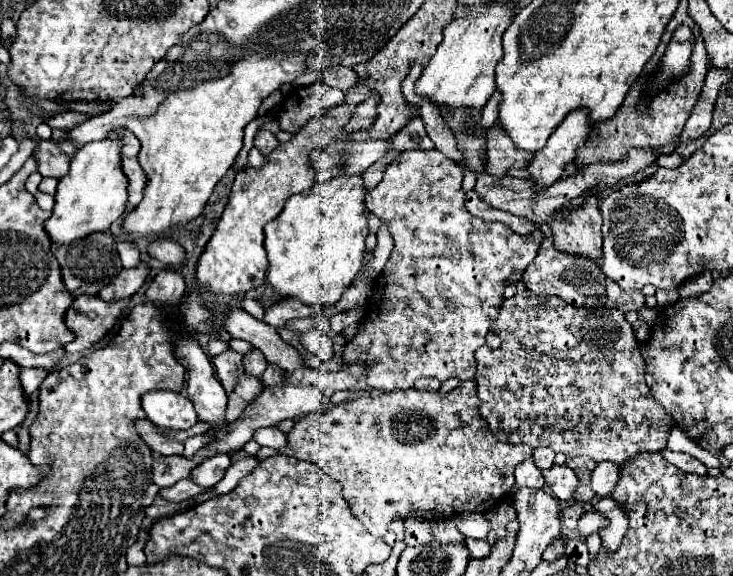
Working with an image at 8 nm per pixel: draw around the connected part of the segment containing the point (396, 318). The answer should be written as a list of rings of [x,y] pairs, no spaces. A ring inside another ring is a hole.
[[[411,150],[411,152],[403,152],[399,158],[395,158],[385,174],[383,174],[383,180],[365,196],[365,206],[371,214],[375,214],[389,230],[395,246],[393,246],[393,252],[391,252],[391,258],[387,260],[385,264],[385,270],[381,272],[379,280],[377,280],[377,286],[375,286],[375,292],[373,292],[373,298],[367,306],[367,314],[361,318],[361,324],[359,324],[359,330],[357,334],[353,336],[353,340],[347,342],[345,346],[345,352],[343,352],[343,360],[347,364],[353,364],[353,362],[369,362],[367,366],[367,384],[371,388],[377,388],[377,390],[383,390],[383,392],[393,392],[393,390],[407,390],[413,386],[413,382],[417,378],[437,378],[441,382],[449,380],[449,378],[457,378],[457,380],[473,380],[475,378],[475,350],[479,346],[485,344],[485,336],[493,324],[493,320],[497,318],[497,312],[499,312],[499,306],[501,306],[501,294],[503,294],[503,288],[505,288],[505,280],[515,274],[515,272],[523,272],[531,262],[533,258],[537,256],[537,250],[541,246],[541,240],[543,240],[543,232],[541,230],[531,230],[527,236],[519,236],[515,234],[507,224],[501,224],[501,222],[485,222],[473,214],[469,214],[469,210],[465,208],[465,192],[461,188],[461,182],[463,182],[463,174],[461,174],[461,168],[451,162],[445,154],[441,154],[439,150]]]

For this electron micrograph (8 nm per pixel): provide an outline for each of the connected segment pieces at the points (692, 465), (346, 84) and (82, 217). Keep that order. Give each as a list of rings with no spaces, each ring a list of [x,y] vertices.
[[[663,450],[661,452],[661,456],[667,460],[667,462],[671,462],[673,466],[677,466],[679,470],[683,470],[683,472],[693,472],[693,474],[707,474],[707,468],[699,462],[699,460],[695,460],[693,456],[689,456],[689,454],[679,454],[679,452],[671,452],[671,450]]]
[[[329,66],[327,70],[323,70],[323,72],[319,74],[319,80],[345,92],[345,90],[349,90],[351,86],[355,86],[357,74],[355,74],[351,68],[345,68],[345,66]]]
[[[99,140],[81,146],[73,158],[69,174],[57,184],[55,208],[45,222],[45,230],[57,244],[69,244],[91,232],[105,232],[125,212],[127,176],[121,168],[121,140]]]

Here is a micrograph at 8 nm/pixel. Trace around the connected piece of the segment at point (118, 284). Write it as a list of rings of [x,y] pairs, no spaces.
[[[141,262],[135,268],[121,270],[121,274],[117,274],[117,278],[113,278],[113,282],[109,282],[109,286],[105,286],[99,292],[99,298],[107,300],[107,302],[131,298],[143,286],[147,274],[149,274],[149,266],[145,262]]]

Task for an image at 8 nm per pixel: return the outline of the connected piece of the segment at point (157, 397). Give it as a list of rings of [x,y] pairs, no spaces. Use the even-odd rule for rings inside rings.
[[[157,392],[145,394],[141,400],[147,418],[163,430],[187,430],[197,422],[197,412],[193,402],[183,394]]]

